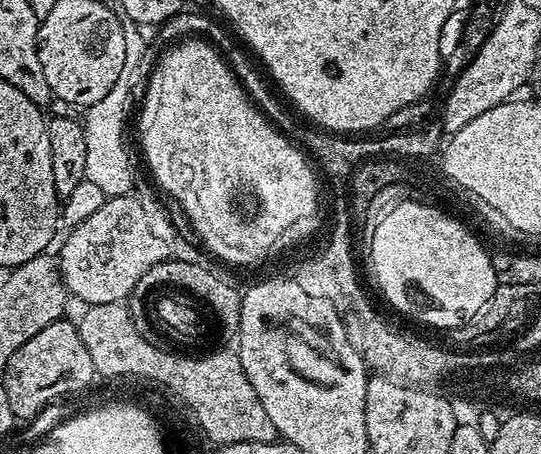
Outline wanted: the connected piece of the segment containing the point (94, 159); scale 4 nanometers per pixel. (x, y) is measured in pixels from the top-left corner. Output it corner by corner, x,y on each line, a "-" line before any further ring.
125,25
126,59
123,62
125,77
119,75
118,81
107,95
99,102
86,108
83,115
85,138
87,139
87,171
86,181
97,184
105,192
106,198
123,197
134,192
133,165
129,162
129,153
125,150
125,132
127,125
121,122
121,101
125,101
125,85
129,85
129,73
133,73
133,61
141,57
141,39
145,33
138,26

